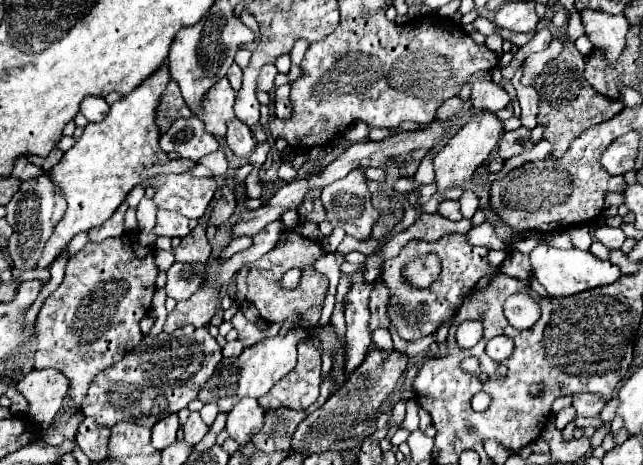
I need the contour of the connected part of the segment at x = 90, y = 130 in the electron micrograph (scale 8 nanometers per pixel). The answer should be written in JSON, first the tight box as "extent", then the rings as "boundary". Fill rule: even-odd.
{"extent":[38,64,196,268],"boundary":[[[162,64],[158,72],[148,76],[130,94],[116,100],[102,122],[90,122],[84,128],[82,138],[50,170],[52,180],[62,188],[66,196],[68,210],[54,228],[50,240],[46,242],[38,268],[48,268],[72,236],[88,232],[90,228],[106,222],[114,214],[114,210],[126,200],[126,194],[134,186],[156,174],[188,172],[196,164],[192,160],[168,160],[168,156],[158,146],[160,128],[156,122],[156,110],[168,82],[170,70],[166,68],[166,64]]]}

